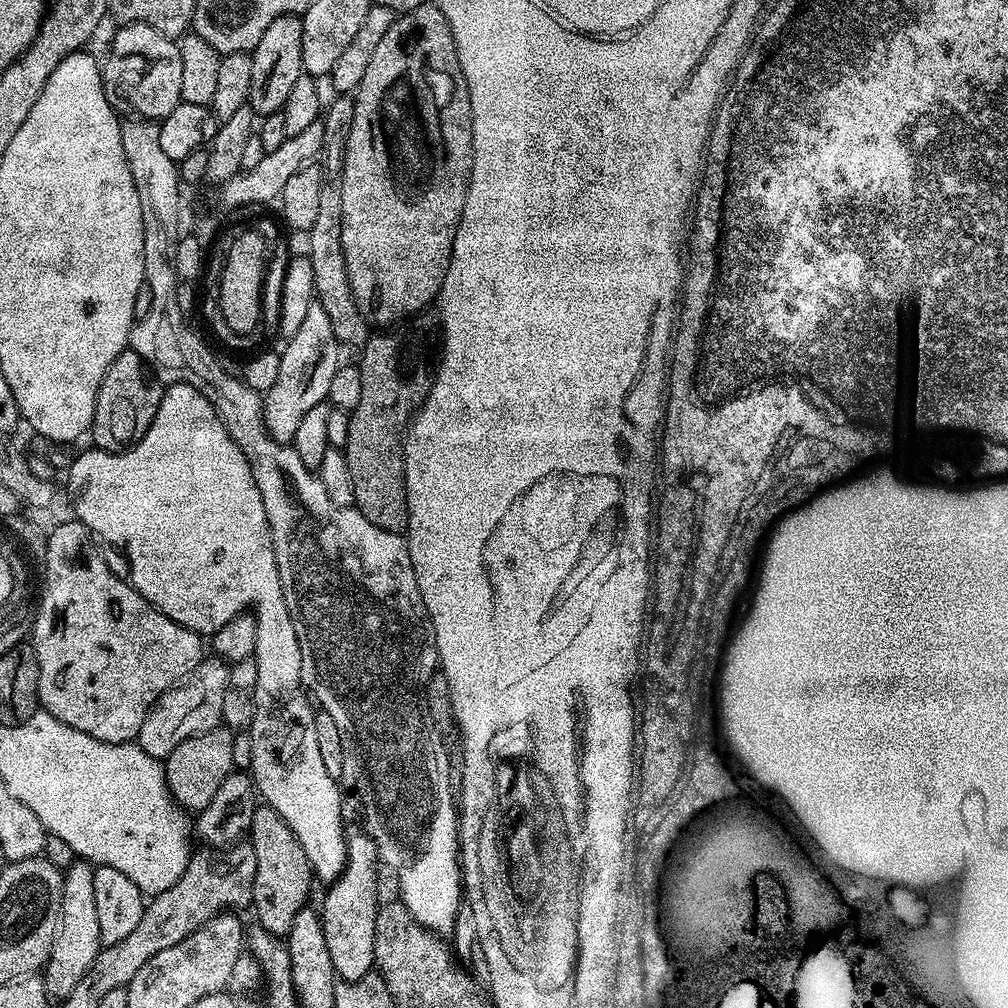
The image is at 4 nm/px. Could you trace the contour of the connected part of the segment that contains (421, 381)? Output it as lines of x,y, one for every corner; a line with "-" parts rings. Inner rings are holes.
416,314
391,330
376,330
363,341
364,353
358,360
362,394
358,406
349,413
347,442
344,447
349,478
353,488
353,505
368,522
387,532
403,533
408,525
408,499
405,496
403,445
411,418
424,405
432,389
433,365
438,356
438,320
435,315

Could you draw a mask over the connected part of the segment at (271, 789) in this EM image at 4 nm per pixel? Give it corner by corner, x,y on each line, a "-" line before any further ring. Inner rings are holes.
195,383
170,384
163,389
161,405
158,406
157,414
146,430
141,441
125,447
125,452
84,452
68,468
68,492
72,495
72,504
76,507
75,519
88,527
89,533
101,536
112,544
121,544
124,547
124,556
128,559
128,572
132,587
146,598
154,607
166,614
174,622
186,626
190,630
201,634
211,634
222,630
226,622
232,617
247,613
251,610
256,617
256,651
254,653
254,666
258,670
258,682
256,683
256,709
252,715
251,733
253,738
253,762
250,769
253,784
259,799
267,807
279,814
294,830
294,838
302,842
302,850
306,850
306,858
312,867
312,875
317,881
339,880
344,872
348,859
346,858
346,823
344,824
344,812
340,809
340,796
342,788
337,777
322,766
322,754
318,751
318,734
314,734
314,722
316,712
313,701
302,682
302,650
298,646
298,638
294,634
294,626
290,622
290,610
286,610
286,598
282,594
282,586
278,578
278,566
272,549
272,535
266,518
266,506
262,506
262,494
258,494
258,486
254,482
254,474
248,465
248,459
242,454
242,450
234,443
226,426
220,421
220,415
214,406
201,394

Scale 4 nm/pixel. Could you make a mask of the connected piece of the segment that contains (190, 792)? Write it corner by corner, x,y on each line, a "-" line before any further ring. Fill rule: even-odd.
227,726
206,730
194,738
186,738
179,746
174,746
167,760
163,761
168,788
176,803
189,813
198,814
218,794
218,786
234,771
234,732

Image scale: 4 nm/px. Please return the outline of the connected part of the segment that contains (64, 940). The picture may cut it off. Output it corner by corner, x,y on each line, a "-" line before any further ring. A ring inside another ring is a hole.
77,859
75,864
63,869
63,873
60,929
56,931
56,940
52,944
48,962
42,969
44,985
52,998
63,998
72,993
74,986
78,986
78,982
82,982
90,970
102,947
98,934
98,905
94,903
96,868
86,860

